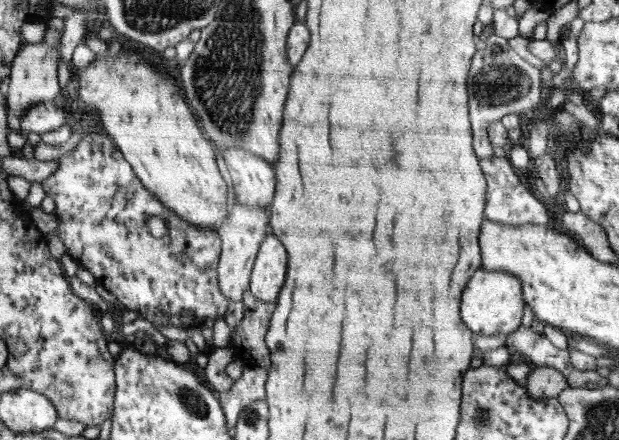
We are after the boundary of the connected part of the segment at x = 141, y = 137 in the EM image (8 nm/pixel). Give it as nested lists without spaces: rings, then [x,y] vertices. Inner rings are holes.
[[[109,50],[105,55],[98,54],[96,61],[89,63],[88,66],[79,69],[77,73],[77,84],[79,84],[78,98],[80,103],[77,107],[81,111],[85,112],[88,117],[94,116],[103,124],[102,127],[107,131],[107,134],[111,137],[116,147],[122,152],[125,160],[129,162],[132,169],[135,171],[137,178],[143,183],[143,186],[149,190],[153,196],[156,196],[171,212],[175,213],[179,218],[190,222],[197,228],[209,229],[216,228],[226,217],[227,214],[227,183],[221,174],[217,166],[217,153],[218,150],[213,148],[213,143],[209,142],[209,139],[205,137],[202,132],[199,120],[195,118],[195,114],[191,110],[191,106],[187,103],[187,100],[179,94],[179,97],[175,95],[177,93],[177,82],[169,78],[167,75],[159,75],[155,69],[144,59],[144,56],[135,53],[117,52],[115,57],[109,55]]]

